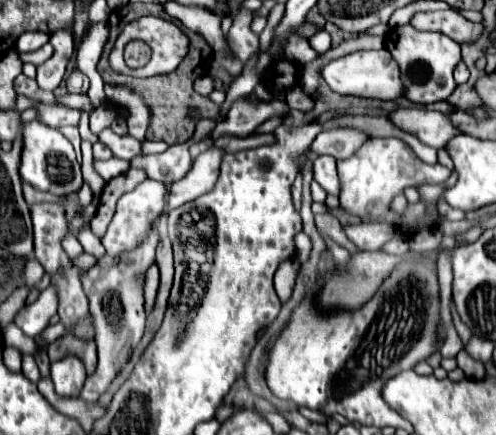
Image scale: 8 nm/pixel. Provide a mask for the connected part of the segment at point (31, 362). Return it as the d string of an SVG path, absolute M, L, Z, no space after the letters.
M22 354L22 373L34 383L41 379L39 368L32 355Z

